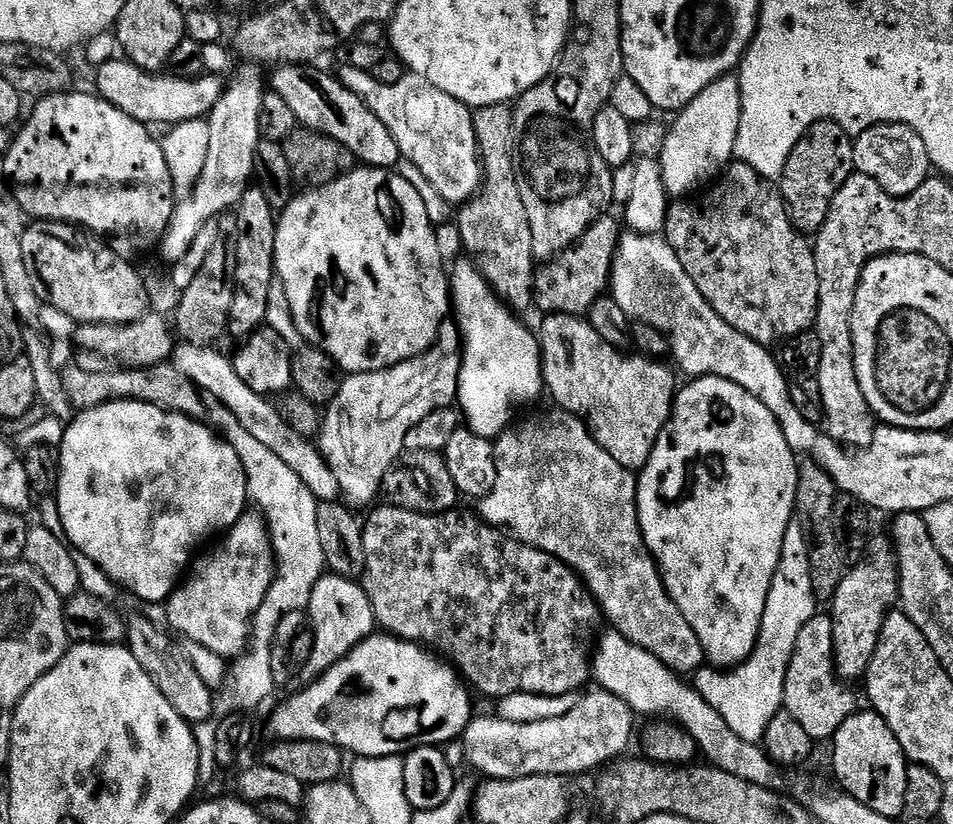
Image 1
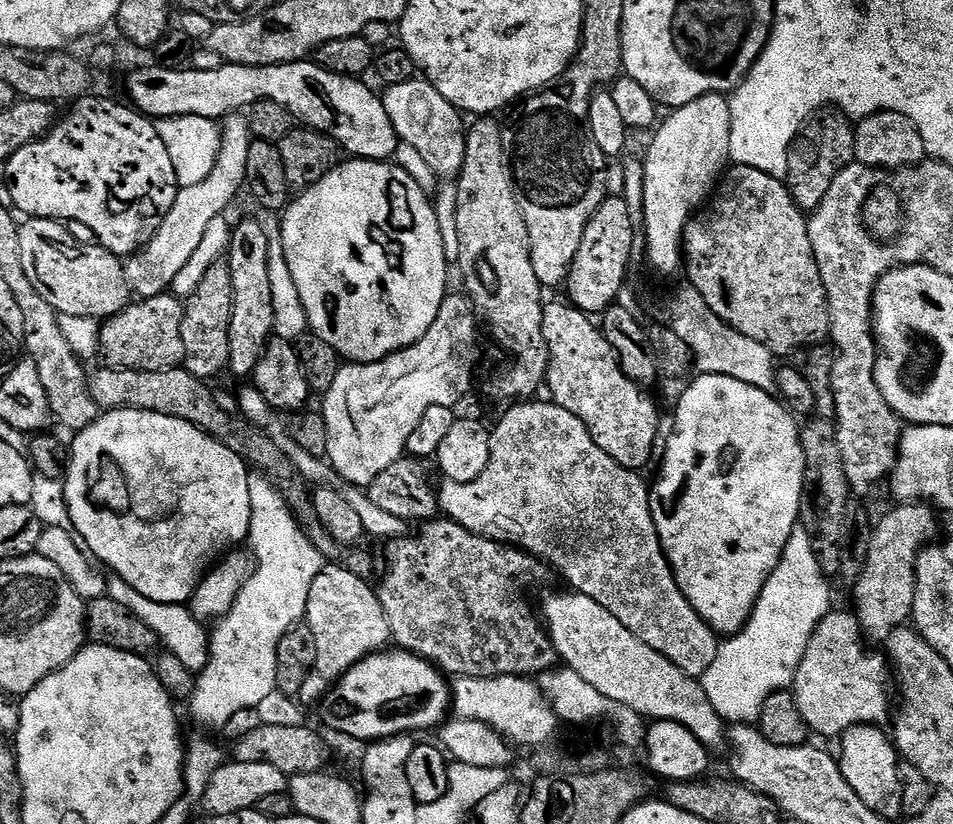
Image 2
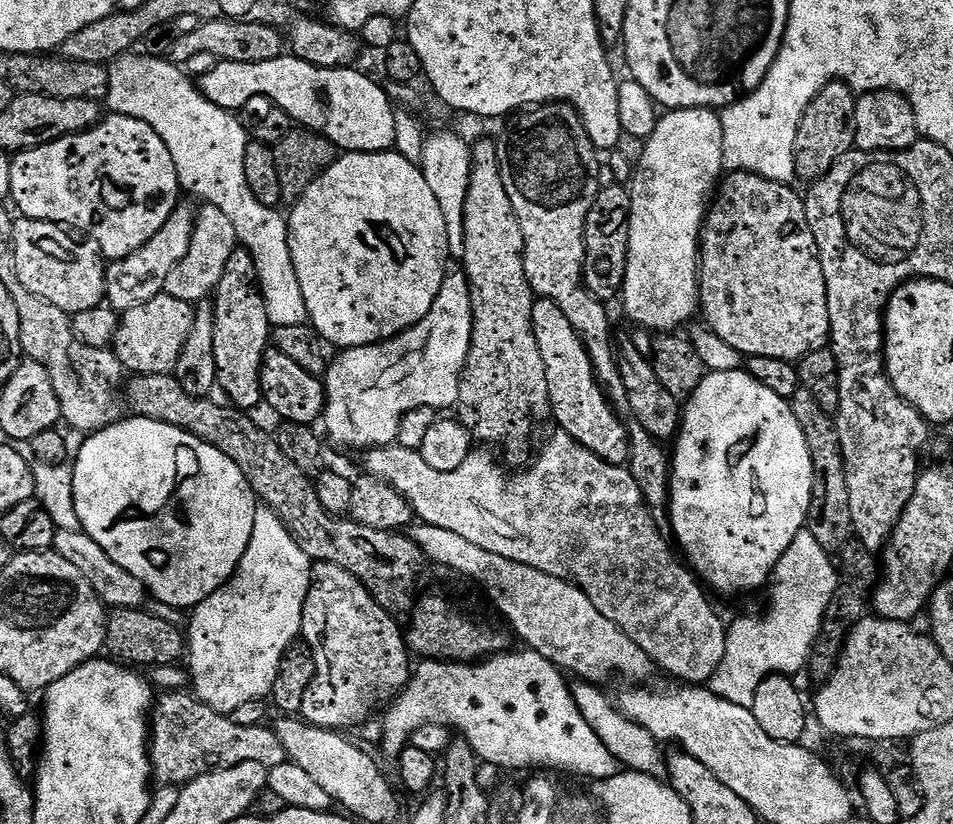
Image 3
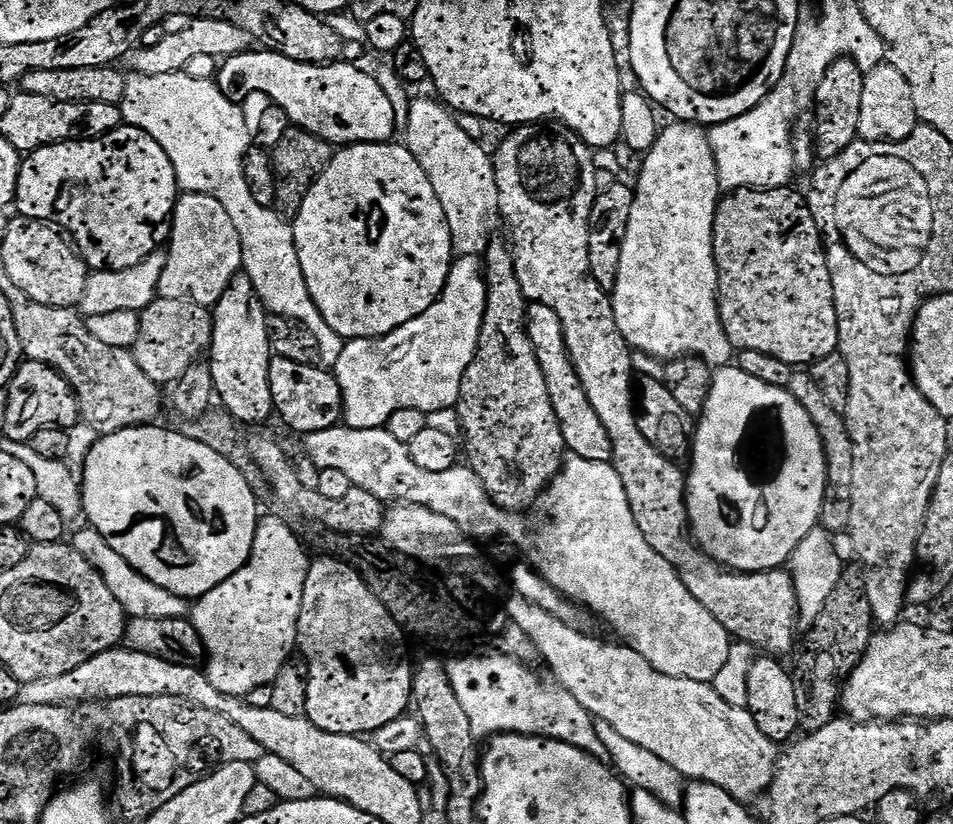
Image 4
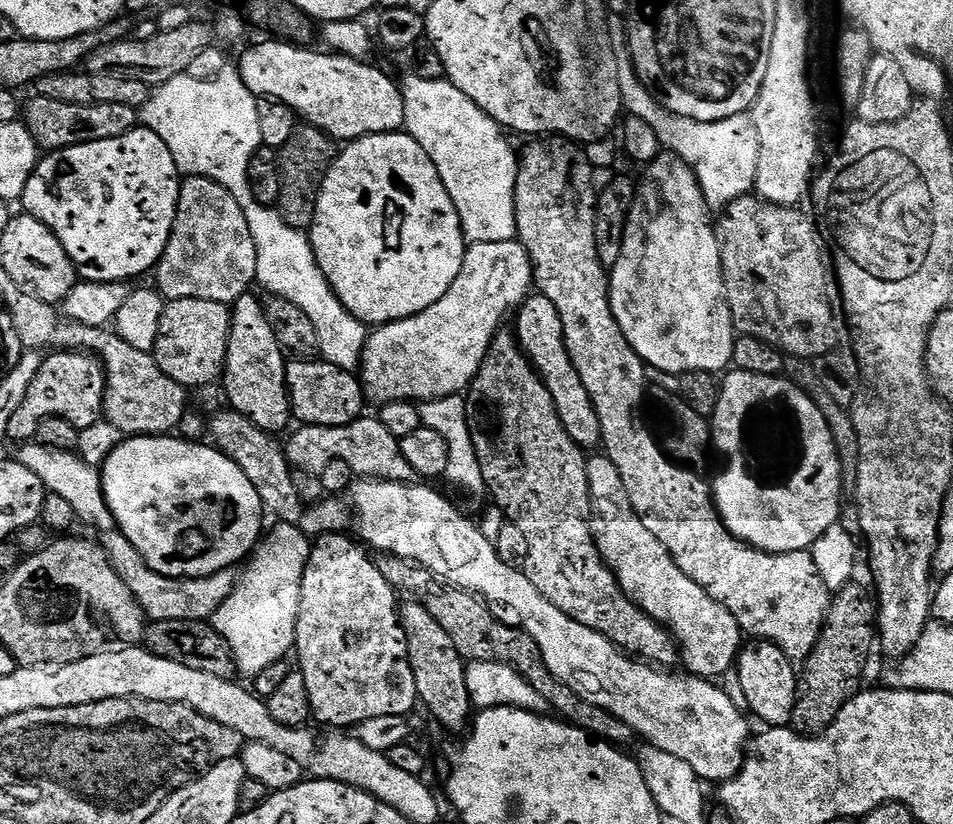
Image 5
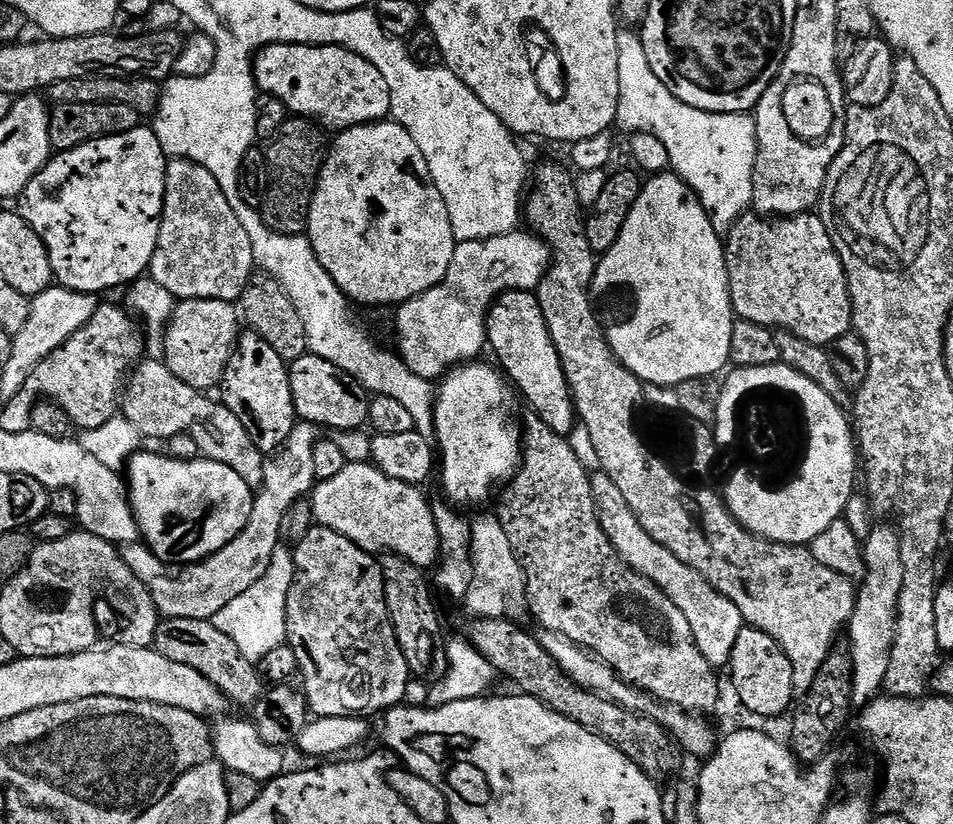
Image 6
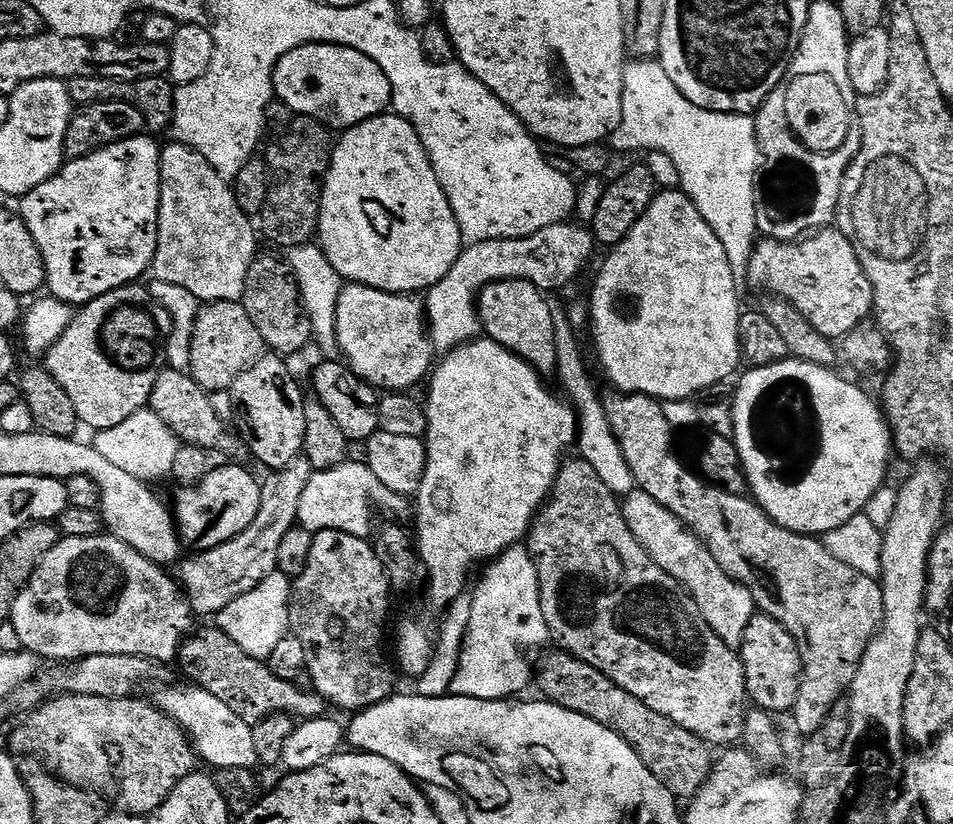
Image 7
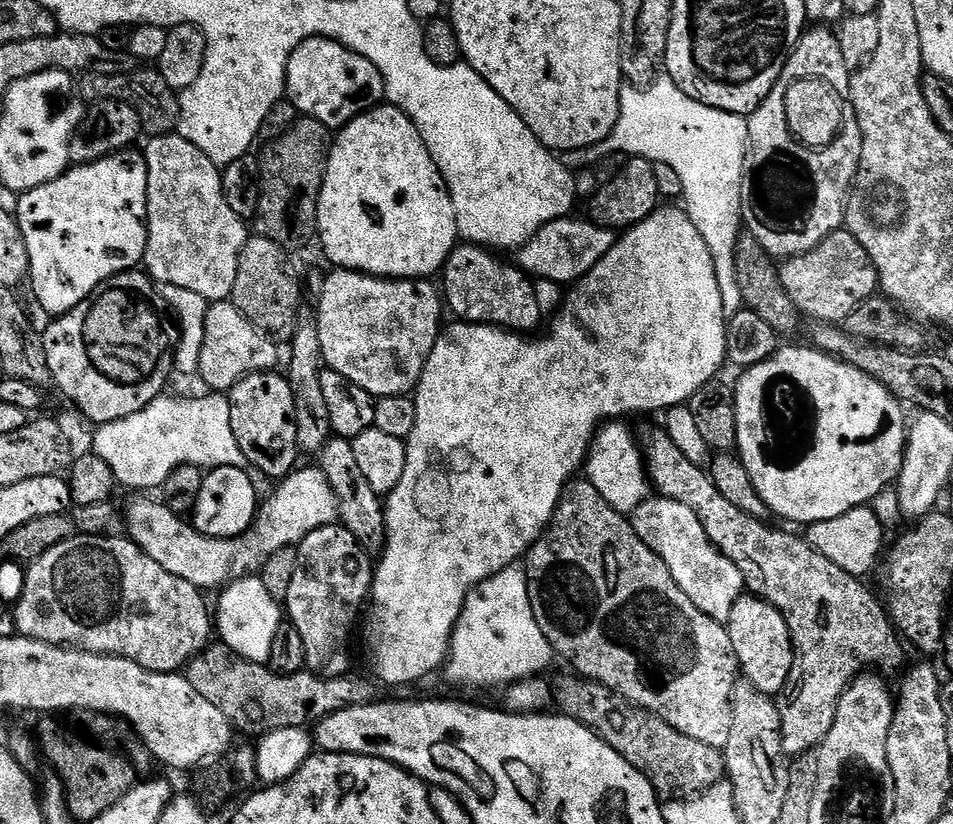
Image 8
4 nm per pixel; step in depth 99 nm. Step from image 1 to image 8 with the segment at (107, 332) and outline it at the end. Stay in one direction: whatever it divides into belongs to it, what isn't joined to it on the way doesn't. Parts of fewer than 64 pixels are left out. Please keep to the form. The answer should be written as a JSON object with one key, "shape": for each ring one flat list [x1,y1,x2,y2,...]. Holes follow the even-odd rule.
{"shape":[[217,300,209,303,206,314,206,334,202,338,202,354,200,355,199,379,204,379,205,389,216,394,227,394,231,392,239,380,246,378,255,372,271,372,277,367,276,363,281,363,282,352,278,349,277,341,267,337,264,333,250,323,240,311,228,300]]}

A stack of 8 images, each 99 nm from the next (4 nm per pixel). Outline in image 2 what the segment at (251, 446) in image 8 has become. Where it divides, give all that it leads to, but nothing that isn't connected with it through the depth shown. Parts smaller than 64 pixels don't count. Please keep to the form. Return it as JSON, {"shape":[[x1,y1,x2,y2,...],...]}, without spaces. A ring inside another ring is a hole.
{"shape":[[259,219,244,220,233,227,226,253,233,282,227,367,236,376,251,377,261,353,264,352,265,344,274,332,274,298,270,294,270,254,273,250]]}

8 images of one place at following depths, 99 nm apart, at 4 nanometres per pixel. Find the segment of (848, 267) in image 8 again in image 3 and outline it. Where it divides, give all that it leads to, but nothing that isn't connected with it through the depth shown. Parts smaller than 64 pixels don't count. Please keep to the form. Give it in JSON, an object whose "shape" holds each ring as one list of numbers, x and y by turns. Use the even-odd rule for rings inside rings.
{"shape":[[728,172,721,179,711,201,708,215,704,217,704,226,700,230,700,303,702,316,706,319,707,327,711,328,726,346,734,346,734,350,740,352,741,357,751,358,782,358,799,362,806,354,825,347,829,343,832,334,830,322,830,306,828,305,828,291,826,290,826,278,822,274,822,262,820,252,814,242,814,234,810,230,810,222,806,218,806,206,804,196,795,192,792,184,779,184,773,180,762,178,753,172]]}

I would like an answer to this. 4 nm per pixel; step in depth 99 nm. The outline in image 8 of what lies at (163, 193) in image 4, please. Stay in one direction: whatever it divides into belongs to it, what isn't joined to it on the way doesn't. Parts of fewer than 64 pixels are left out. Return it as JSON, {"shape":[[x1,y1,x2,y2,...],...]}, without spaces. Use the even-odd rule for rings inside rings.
{"shape":[[143,151,114,152,106,158,95,160,92,164,78,164,69,167,68,171,58,178,23,193,14,215,17,224,20,226,22,238,26,242,28,276,30,277,30,284,32,280,32,292,36,295,37,302,49,312,49,317,65,316,70,310,74,310,74,306,78,306,78,302,86,299,99,284,106,282,111,276,116,276,120,272,133,271,143,261,146,254,146,242,148,241,148,167,144,161]]}

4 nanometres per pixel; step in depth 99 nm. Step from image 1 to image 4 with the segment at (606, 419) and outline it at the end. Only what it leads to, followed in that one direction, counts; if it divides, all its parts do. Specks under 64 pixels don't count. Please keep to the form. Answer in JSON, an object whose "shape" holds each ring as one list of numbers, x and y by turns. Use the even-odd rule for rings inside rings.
{"shape":[[529,303,527,321,530,342,534,346,534,354,538,358,538,362,542,366,542,374,546,378,546,390,550,390,550,402,554,406,558,426,562,426,565,449,578,458,590,458,590,462,609,463,612,458,612,443,606,434,606,426,602,426,598,414,594,414,594,406,590,406,590,398,586,398,586,390,582,388,582,382,574,370,572,359,568,356,568,347,564,341,564,331,558,314,554,314,554,310,550,310,550,306]]}

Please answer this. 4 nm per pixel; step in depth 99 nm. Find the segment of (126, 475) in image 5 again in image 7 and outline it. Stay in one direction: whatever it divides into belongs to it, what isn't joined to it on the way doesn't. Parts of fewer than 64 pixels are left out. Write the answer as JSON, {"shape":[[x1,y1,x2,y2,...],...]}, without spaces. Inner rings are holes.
{"shape":[[213,467,196,484,181,487,174,507,181,541,202,553,242,534,242,530,254,522,260,509,260,485,261,481,255,480,244,468]]}

